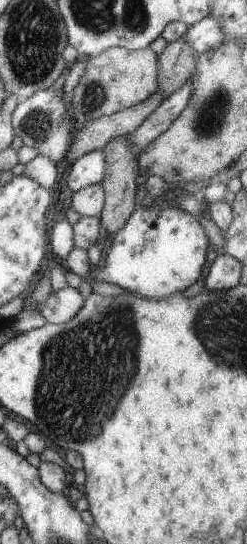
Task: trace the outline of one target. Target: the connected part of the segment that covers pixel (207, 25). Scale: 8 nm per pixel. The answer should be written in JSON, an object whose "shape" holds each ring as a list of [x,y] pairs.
{"shape":[[[204,16],[187,28],[184,37],[194,54],[199,55],[218,46],[223,41],[224,34],[215,17]]]}

